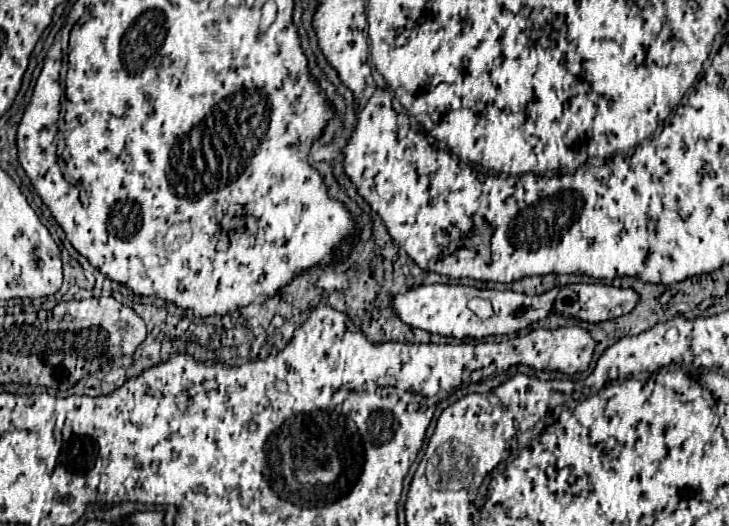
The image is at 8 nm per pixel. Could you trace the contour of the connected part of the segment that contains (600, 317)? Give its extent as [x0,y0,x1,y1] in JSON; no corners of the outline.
[575,283,639,323]

